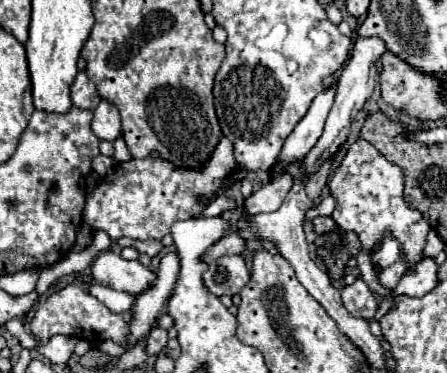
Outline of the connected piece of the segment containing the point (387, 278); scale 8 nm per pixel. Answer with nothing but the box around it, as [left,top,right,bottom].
[379,259,407,289]

